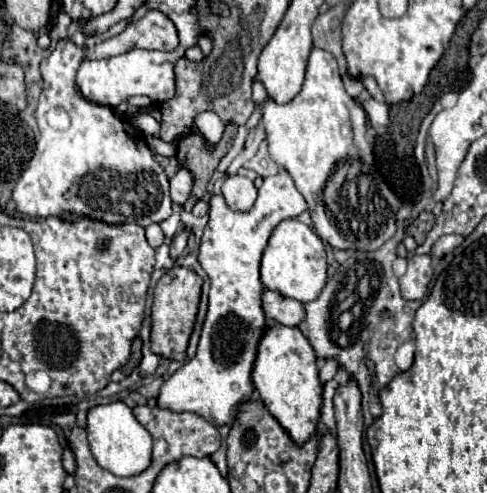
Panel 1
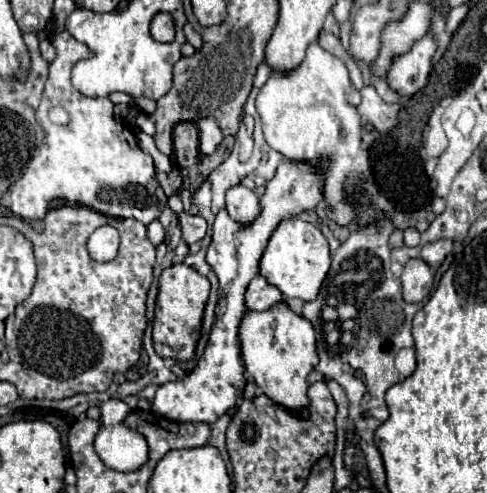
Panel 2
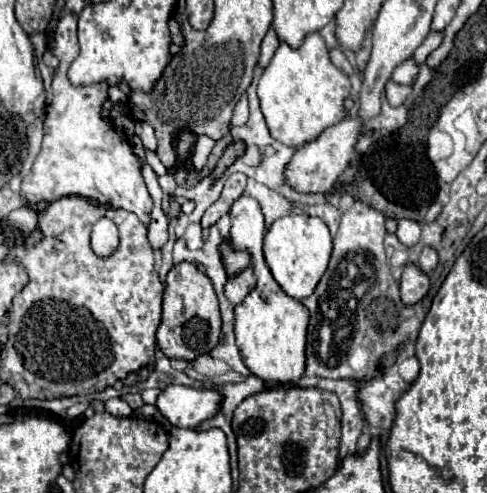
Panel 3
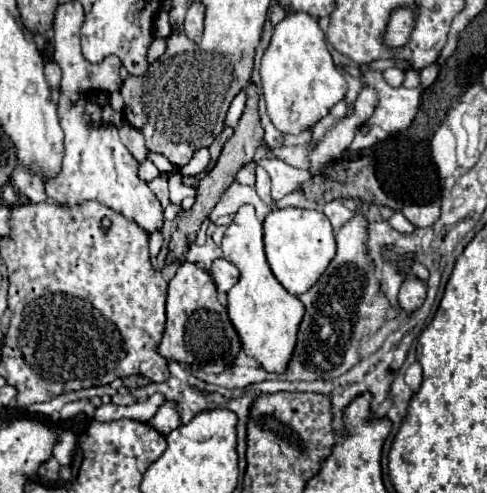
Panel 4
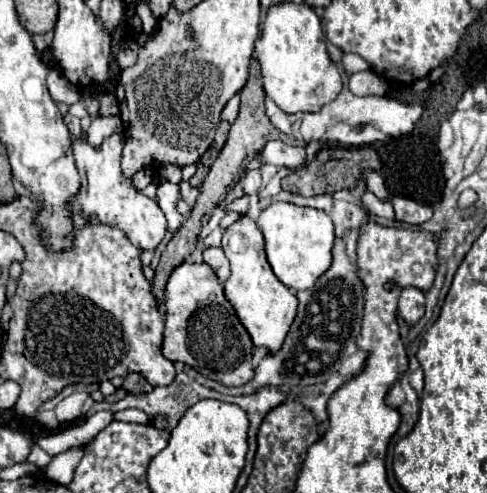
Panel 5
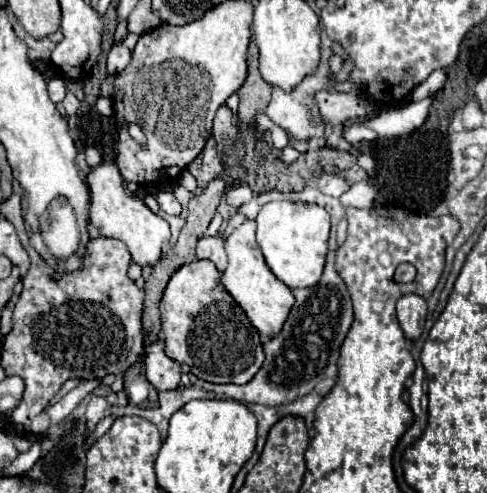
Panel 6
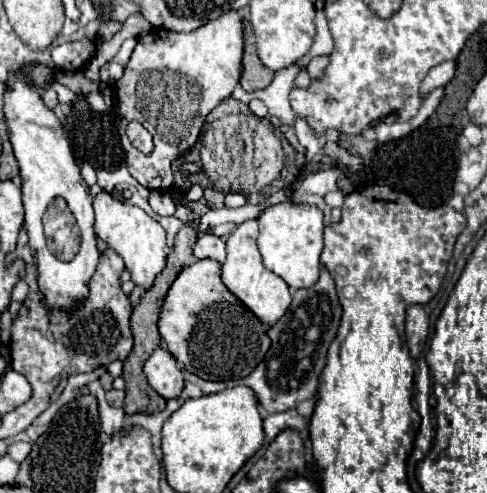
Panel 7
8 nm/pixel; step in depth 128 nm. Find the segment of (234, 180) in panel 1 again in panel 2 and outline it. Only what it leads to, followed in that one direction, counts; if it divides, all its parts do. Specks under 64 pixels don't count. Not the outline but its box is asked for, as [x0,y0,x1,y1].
[226,184,260,226]

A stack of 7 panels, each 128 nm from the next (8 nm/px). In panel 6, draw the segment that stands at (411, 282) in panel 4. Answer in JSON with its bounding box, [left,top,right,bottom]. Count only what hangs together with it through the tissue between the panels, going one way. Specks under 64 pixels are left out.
[398,294,426,342]

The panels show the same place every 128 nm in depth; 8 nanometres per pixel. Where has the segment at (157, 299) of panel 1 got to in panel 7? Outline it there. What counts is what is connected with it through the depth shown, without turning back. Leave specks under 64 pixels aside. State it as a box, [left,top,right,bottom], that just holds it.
[160,260,270,380]

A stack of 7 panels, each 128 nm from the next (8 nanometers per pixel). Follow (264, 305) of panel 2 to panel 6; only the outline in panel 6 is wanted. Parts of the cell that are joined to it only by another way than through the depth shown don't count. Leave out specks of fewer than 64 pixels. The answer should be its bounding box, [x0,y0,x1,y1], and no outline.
[196,236,228,272]

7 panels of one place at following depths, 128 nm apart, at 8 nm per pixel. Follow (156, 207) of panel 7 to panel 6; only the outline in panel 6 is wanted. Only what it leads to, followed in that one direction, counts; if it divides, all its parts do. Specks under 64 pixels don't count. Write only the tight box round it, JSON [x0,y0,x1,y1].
[156,192,182,214]

